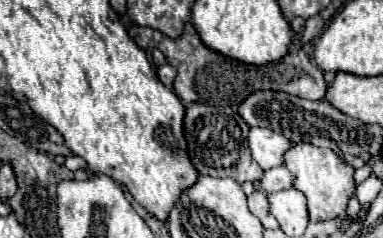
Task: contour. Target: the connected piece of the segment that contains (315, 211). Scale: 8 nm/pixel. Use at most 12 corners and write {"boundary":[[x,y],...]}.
{"boundary":[[294,144],[286,168],[310,220],[346,216],[354,166],[336,152]]}

